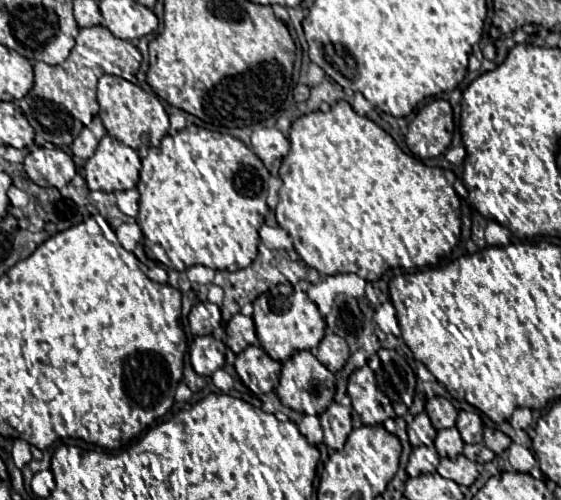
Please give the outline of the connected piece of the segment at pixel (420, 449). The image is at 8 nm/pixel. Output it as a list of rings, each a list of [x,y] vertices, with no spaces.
[[[421,445],[413,448],[406,472],[409,477],[416,477],[424,473],[434,473],[439,465],[440,457],[434,446]]]

